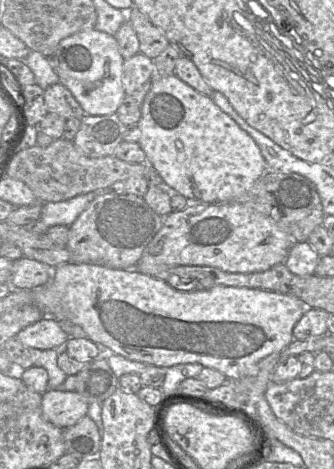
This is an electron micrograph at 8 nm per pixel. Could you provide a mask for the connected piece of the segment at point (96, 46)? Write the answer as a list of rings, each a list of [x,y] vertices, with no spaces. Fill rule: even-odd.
[[[97,29],[83,30],[62,39],[55,52],[45,56],[59,77],[59,82],[73,95],[85,115],[116,113],[125,96],[122,83],[124,58],[114,36]]]

